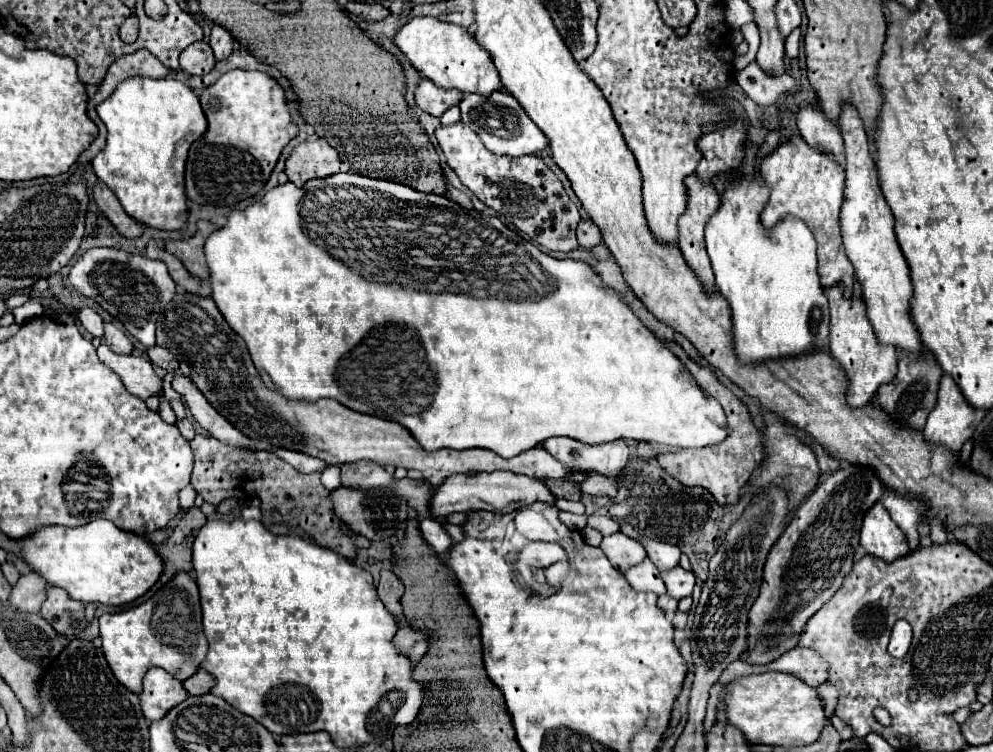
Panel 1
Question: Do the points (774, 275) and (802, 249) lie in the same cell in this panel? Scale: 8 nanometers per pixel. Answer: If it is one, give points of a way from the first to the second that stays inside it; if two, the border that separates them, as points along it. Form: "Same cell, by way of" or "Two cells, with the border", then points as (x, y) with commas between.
Same cell, by way of (790, 263)

